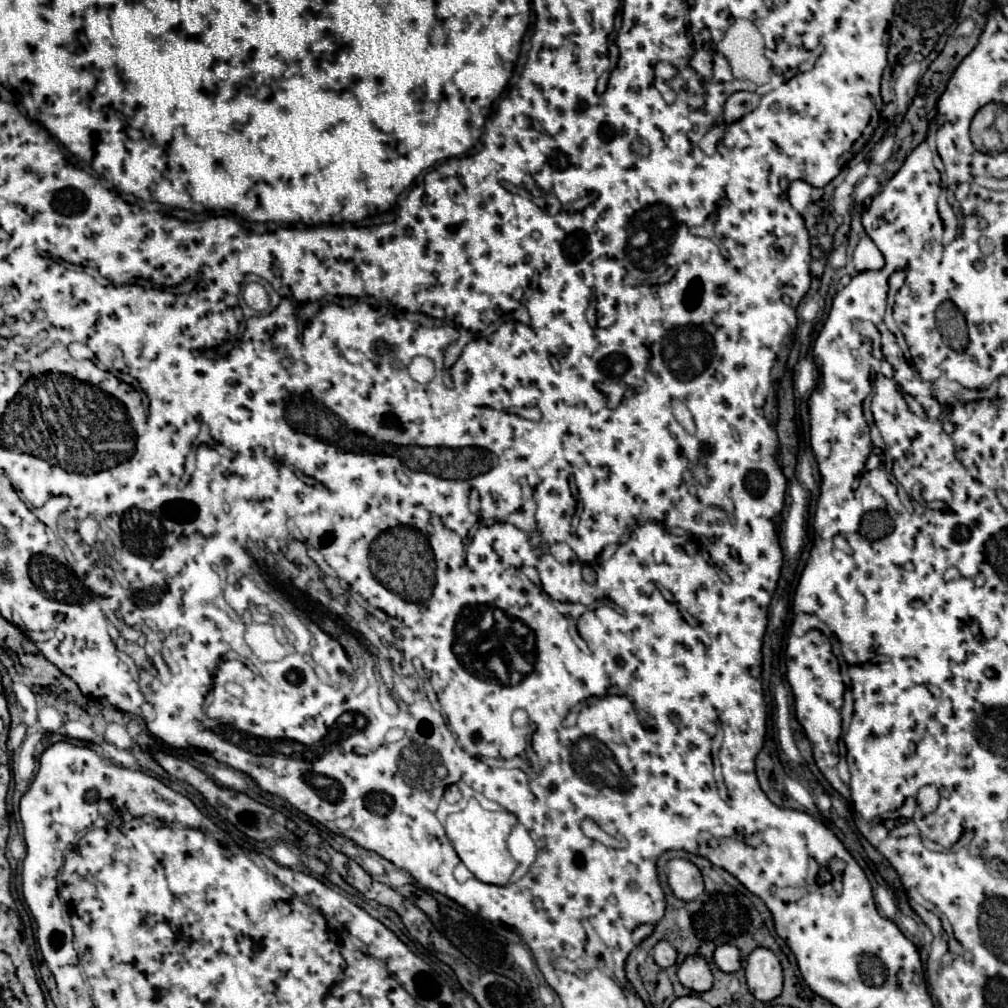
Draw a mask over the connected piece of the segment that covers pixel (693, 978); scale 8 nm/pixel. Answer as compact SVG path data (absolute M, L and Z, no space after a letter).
M700 955L686 957L684 963L678 967L678 981L694 993L708 991L712 987L712 973L708 963Z

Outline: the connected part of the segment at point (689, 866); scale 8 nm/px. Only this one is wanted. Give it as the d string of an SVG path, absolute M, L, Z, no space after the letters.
M688 859L668 861L668 885L674 891L674 895L682 901L694 901L704 891L700 871Z

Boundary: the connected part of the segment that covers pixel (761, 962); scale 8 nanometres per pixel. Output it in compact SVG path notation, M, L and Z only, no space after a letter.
M758 947L746 961L746 983L758 1001L772 1001L782 991L782 967L770 949Z

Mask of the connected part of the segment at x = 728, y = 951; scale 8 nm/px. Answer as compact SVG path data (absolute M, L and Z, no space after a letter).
M720 945L714 951L714 963L724 973L736 973L742 967L740 965L740 953L734 945Z

